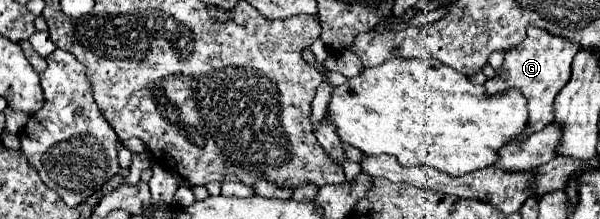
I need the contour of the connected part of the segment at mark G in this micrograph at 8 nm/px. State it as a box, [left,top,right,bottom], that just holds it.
[483,26,581,140]

